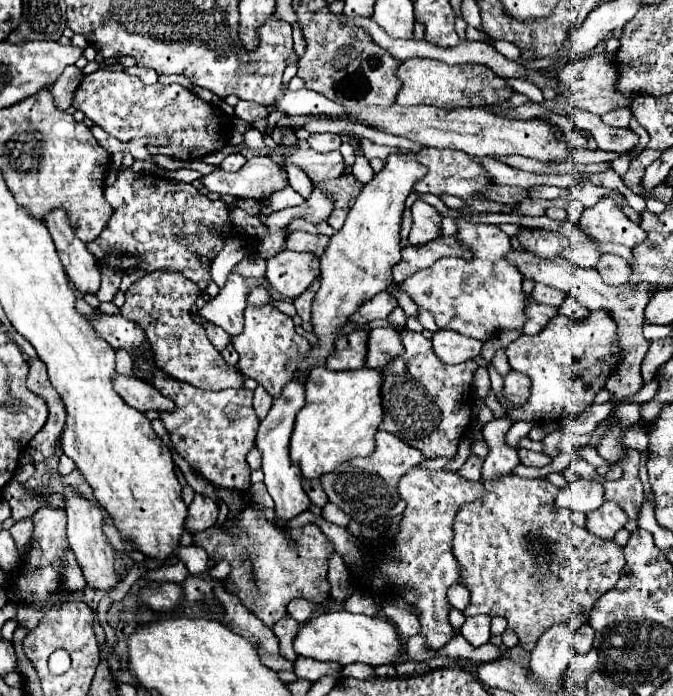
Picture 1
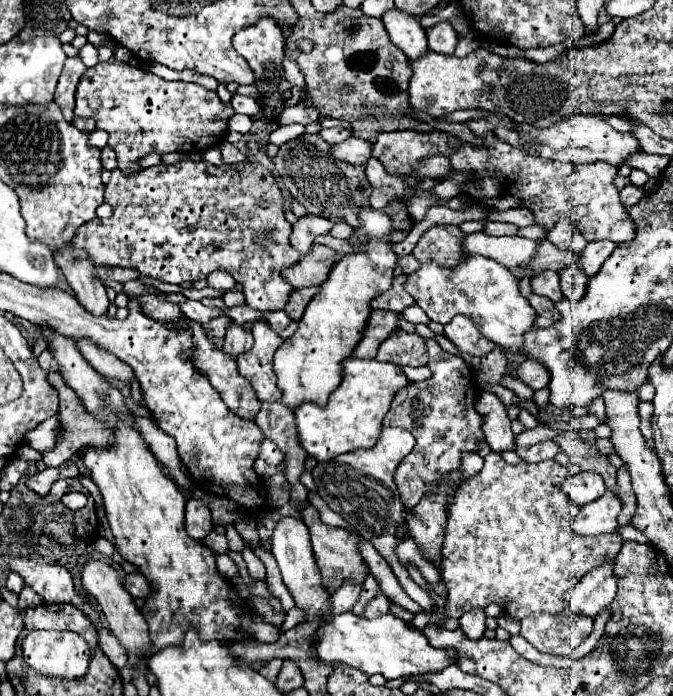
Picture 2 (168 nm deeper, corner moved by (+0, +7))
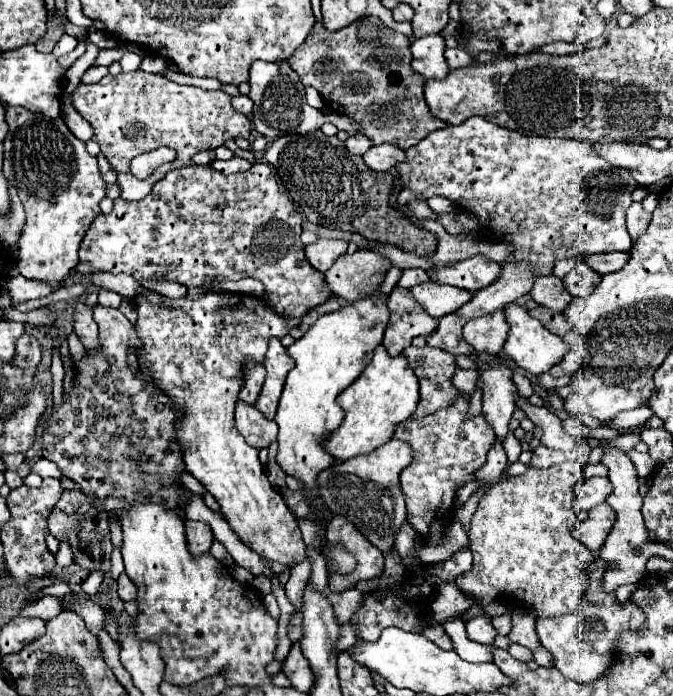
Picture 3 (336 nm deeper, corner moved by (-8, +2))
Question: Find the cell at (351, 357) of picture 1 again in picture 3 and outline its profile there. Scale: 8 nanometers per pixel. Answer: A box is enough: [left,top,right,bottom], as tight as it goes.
[382,286,438,356]

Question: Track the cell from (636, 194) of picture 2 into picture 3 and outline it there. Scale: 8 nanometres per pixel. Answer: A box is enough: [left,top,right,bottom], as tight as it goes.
[626,202,650,242]

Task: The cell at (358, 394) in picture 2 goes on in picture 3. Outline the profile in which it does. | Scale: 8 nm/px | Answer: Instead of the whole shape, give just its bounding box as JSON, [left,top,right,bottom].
[324,344,418,462]

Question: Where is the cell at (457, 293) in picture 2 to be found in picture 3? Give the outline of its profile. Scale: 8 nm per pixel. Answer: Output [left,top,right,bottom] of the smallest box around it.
[504,304,568,376]

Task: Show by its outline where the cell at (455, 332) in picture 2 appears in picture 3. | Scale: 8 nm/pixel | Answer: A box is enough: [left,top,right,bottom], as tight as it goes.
[464,310,508,354]

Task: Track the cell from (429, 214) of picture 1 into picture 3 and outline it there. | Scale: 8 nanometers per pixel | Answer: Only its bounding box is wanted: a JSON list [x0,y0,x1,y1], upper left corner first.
[430,256,500,292]

